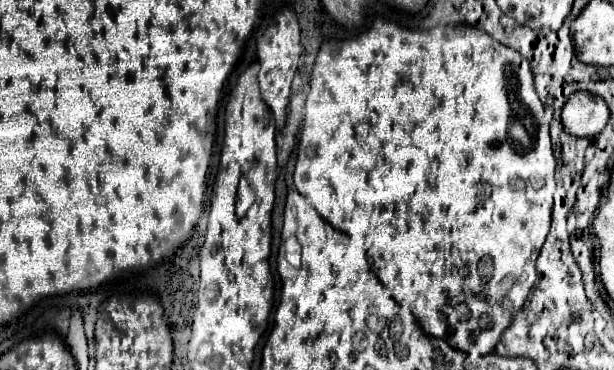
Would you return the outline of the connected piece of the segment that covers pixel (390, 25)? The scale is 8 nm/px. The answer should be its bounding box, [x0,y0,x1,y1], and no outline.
[294,16,556,354]

